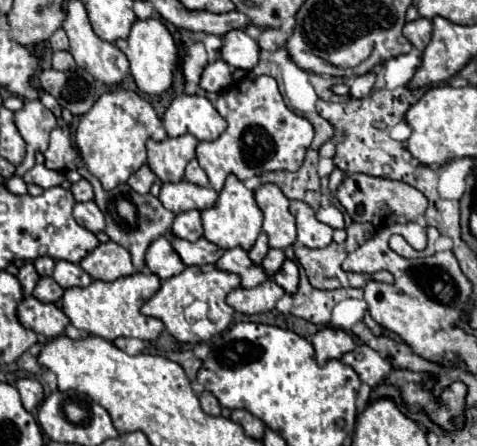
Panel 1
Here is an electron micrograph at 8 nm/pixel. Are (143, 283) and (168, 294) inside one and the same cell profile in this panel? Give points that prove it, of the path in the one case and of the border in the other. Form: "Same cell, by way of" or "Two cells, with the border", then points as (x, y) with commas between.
Two cells, with the border (162, 280), (161, 288), (157, 293), (143, 303), (141, 313), (147, 317), (162, 321), (164, 330)

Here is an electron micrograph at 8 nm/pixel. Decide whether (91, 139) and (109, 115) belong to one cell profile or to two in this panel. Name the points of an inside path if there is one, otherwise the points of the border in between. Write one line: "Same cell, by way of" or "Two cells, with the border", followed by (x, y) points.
Same cell, by way of (104, 131)

